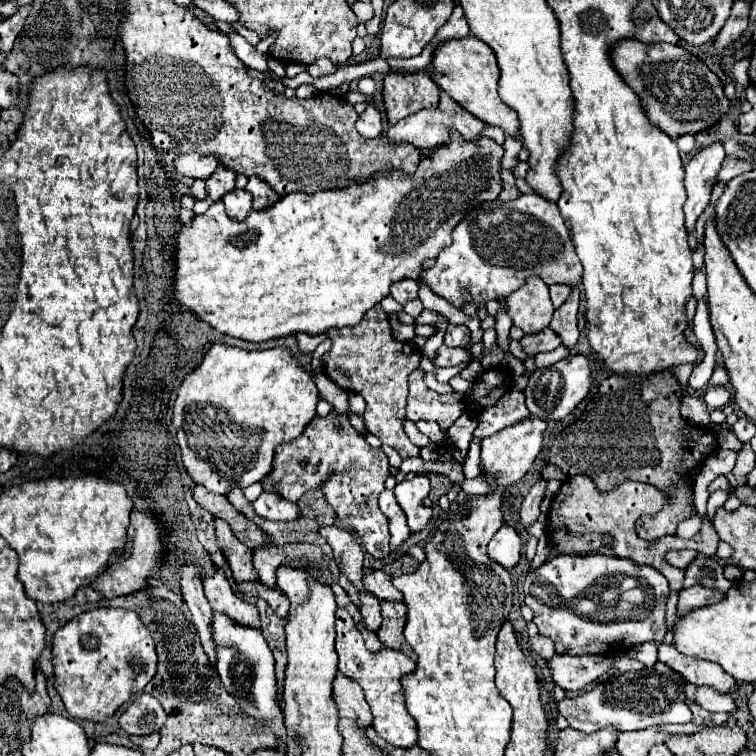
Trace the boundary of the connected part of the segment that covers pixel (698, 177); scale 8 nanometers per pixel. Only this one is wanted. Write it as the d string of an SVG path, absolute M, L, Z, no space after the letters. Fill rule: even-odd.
M716 142L698 150L692 156L692 160L686 164L684 188L686 188L688 198L684 204L684 214L686 214L688 230L694 230L698 216L704 212L704 208L710 202L710 194L716 184L716 176L718 176L724 156L726 154L724 154L722 142Z

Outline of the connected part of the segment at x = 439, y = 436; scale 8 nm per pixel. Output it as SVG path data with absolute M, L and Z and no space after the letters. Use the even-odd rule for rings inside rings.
M420 420L420 422L416 422L416 428L422 432L422 434L426 434L434 444L442 444L444 440L446 440L446 434L440 430L440 426L436 424L436 422L424 422L424 420Z

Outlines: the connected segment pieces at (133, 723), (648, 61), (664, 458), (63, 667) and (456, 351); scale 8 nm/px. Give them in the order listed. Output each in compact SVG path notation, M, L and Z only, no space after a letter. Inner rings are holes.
M140 694L120 716L120 728L130 736L148 736L158 732L166 722L166 712L150 694Z
M622 38L610 50L614 70L642 100L642 110L670 138L698 134L710 128L728 112L730 100L724 96L720 78L694 54L678 44L644 44L636 38Z
M670 370L654 374L654 378L650 376L648 380L638 384L632 378L620 378L614 374L598 386L598 392L582 400L572 414L568 414L562 422L558 422L558 430L554 432L556 438L552 436L548 440L550 446L544 452L544 460L546 464L558 466L566 476L576 476L576 474L590 476L598 486L598 490L602 492L612 490L614 486L626 480L638 480L658 486L660 490L670 490L670 486L674 486L674 474L690 474L690 498L692 498L694 496L692 472L696 472L702 460L718 448L718 442L714 432L690 426L682 418L680 414L682 398L684 392Z
M94 608L72 618L52 640L54 688L76 720L104 722L134 694L142 692L156 672L156 650L148 628L136 612Z
M440 346L434 358L436 366L458 366L462 362L470 360L470 352L464 348L450 348L450 346Z

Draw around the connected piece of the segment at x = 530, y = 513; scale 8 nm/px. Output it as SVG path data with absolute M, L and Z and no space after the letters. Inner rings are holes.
M538 480L532 490L528 492L528 496L522 502L520 508L520 522L524 526L524 530L528 530L540 516L540 502L544 498L544 488L546 488L546 480Z

